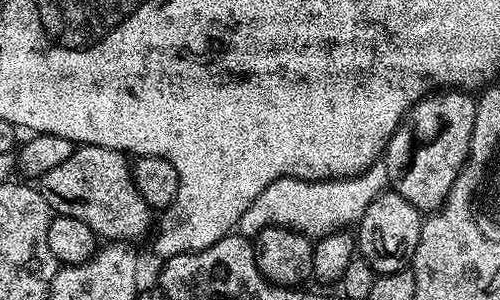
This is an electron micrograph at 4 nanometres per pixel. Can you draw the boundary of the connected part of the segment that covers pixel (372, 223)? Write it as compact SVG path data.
M394 190L382 192L365 210L357 225L357 252L381 276L404 271L410 265L421 238L424 217L409 201Z

